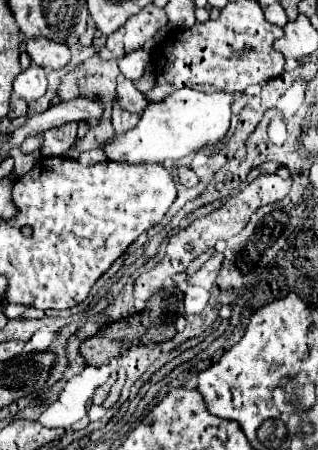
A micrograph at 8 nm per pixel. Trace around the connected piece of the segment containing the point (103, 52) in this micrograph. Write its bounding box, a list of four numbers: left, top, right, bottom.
[99,30,125,60]

